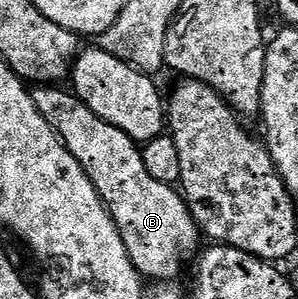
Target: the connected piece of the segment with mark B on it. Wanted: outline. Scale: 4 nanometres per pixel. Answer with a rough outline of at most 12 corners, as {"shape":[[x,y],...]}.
{"shape":[[74,93],[37,112],[87,173],[147,280],[200,249],[182,193]]}

